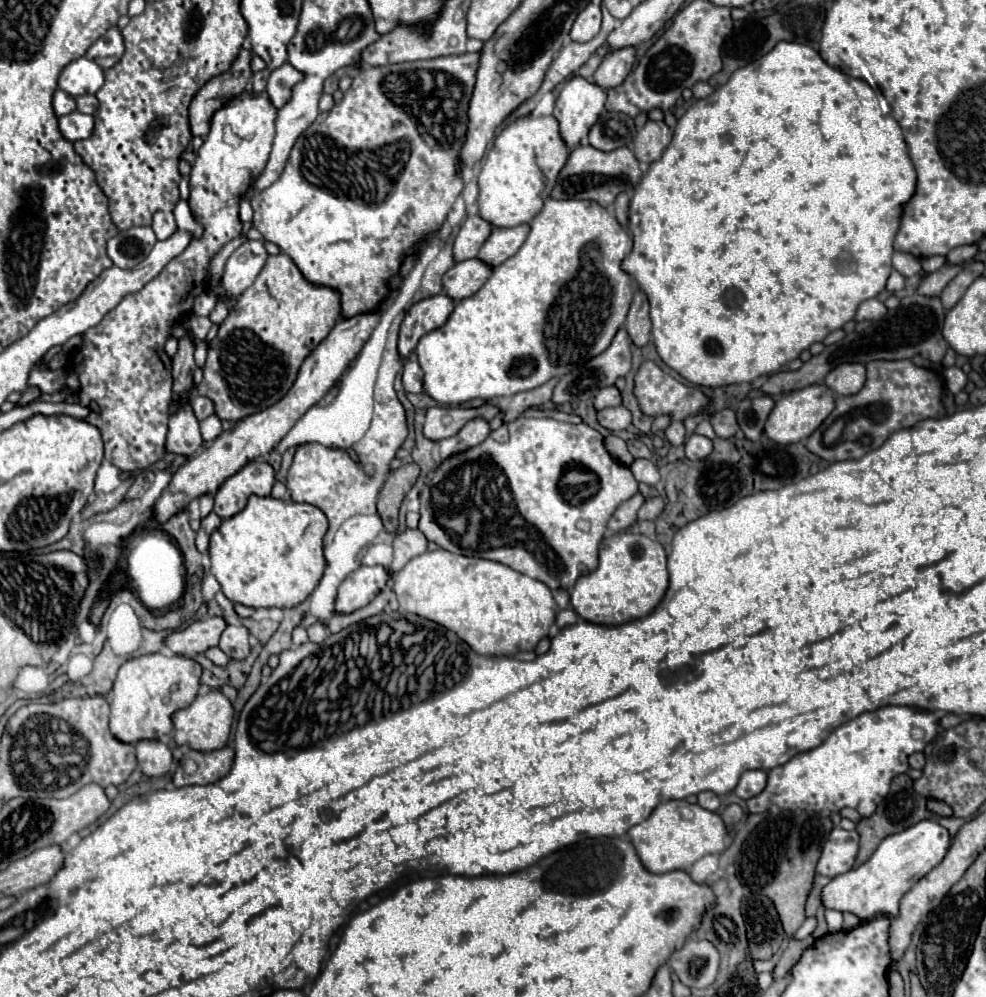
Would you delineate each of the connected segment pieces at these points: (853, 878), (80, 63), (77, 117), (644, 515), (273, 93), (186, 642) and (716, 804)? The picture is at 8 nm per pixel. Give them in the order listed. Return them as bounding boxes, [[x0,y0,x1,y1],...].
[[822,818,950,918],[58,56,104,96],[58,112,94,142],[638,496,664,520],[266,64,302,108],[164,616,226,656],[698,792,720,812]]

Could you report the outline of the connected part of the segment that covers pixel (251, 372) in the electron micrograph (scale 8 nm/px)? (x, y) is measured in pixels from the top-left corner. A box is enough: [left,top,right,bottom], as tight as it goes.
[196,252,342,420]

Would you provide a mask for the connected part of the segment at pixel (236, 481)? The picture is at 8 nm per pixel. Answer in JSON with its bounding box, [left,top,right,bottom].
[214,462,274,518]

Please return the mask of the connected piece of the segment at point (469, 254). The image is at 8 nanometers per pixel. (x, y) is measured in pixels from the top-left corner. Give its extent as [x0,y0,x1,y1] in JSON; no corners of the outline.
[454,216,492,262]

